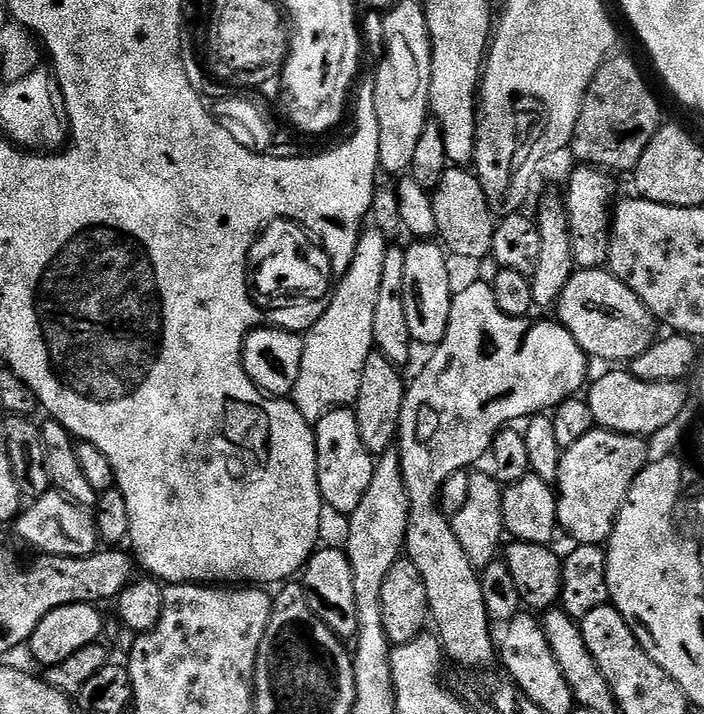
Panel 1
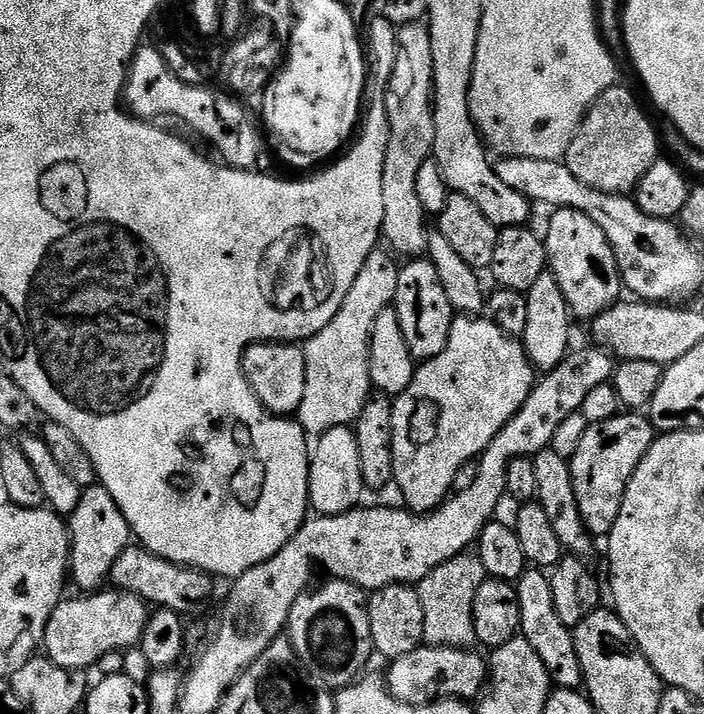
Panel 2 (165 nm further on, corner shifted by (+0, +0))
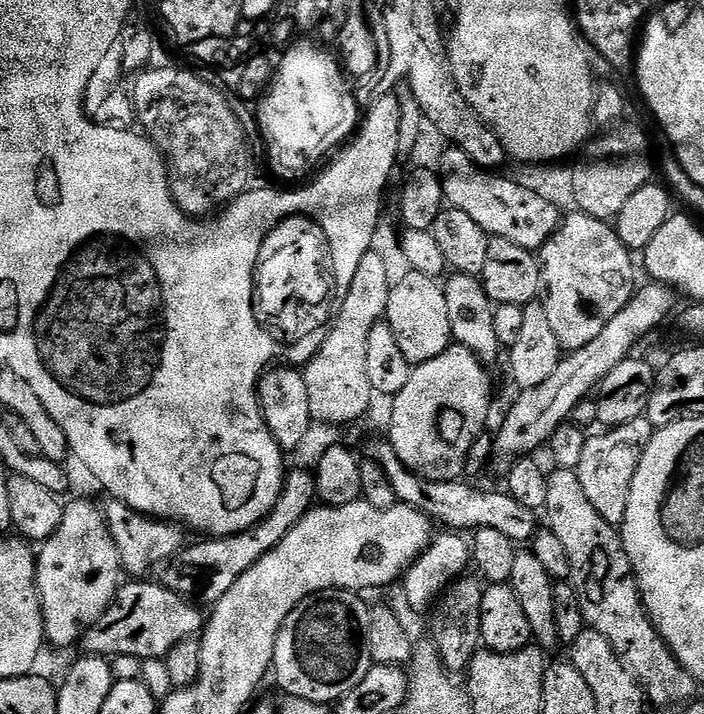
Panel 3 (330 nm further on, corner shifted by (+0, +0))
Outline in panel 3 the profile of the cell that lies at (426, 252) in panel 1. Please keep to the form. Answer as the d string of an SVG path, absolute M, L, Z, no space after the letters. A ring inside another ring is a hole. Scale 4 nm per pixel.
M411 270L405 273L401 280L397 279L392 285L386 322L394 330L394 338L398 338L402 354L406 354L408 361L415 366L430 362L430 358L438 358L438 354L453 343L453 338L441 281Z

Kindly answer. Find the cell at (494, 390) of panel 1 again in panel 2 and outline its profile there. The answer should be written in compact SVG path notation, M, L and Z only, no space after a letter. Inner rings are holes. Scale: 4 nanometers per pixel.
M476 314L457 315L452 322L446 350L417 367L410 386L395 397L392 405L394 484L404 495L403 503L417 514L439 508L452 492L454 474L458 474L466 462L479 458L486 446L498 438L498 430L502 430L502 426L522 410L522 402L530 398L537 379L537 369L528 361L524 345L517 337L506 335L493 320Z

